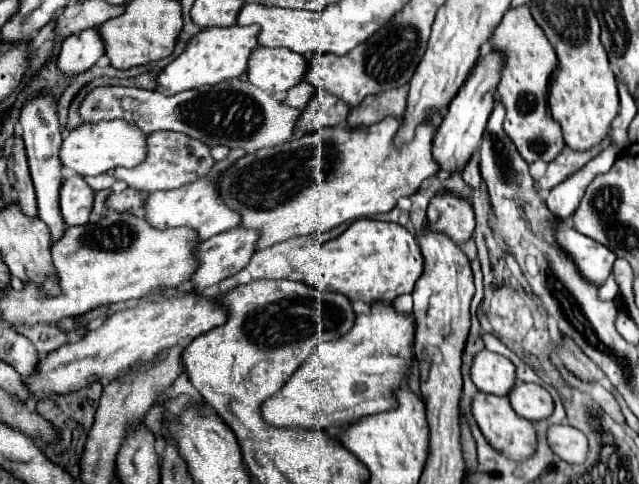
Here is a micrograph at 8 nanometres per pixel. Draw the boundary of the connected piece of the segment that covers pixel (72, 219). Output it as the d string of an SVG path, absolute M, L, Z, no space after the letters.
M81 176L65 178L59 190L59 208L67 226L81 226L87 222L93 206L93 190Z

